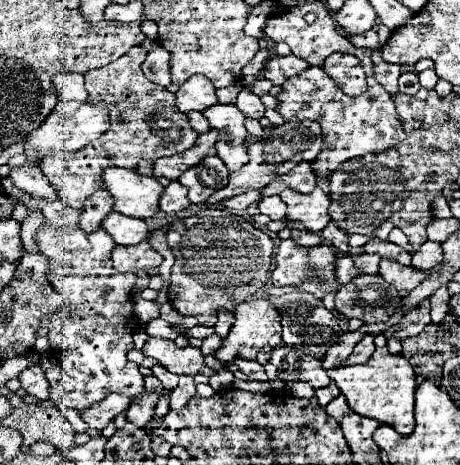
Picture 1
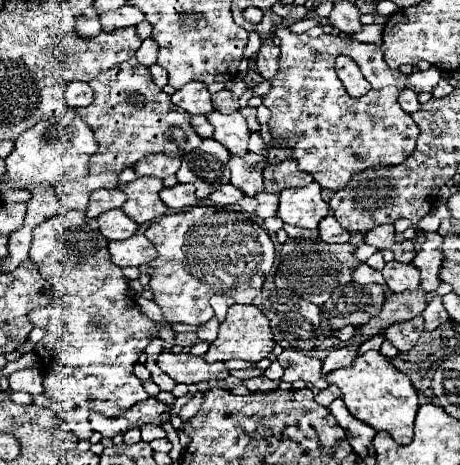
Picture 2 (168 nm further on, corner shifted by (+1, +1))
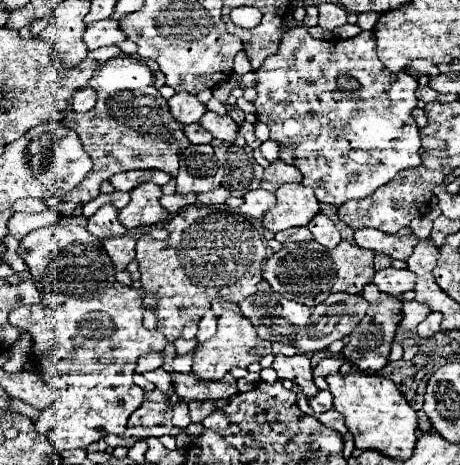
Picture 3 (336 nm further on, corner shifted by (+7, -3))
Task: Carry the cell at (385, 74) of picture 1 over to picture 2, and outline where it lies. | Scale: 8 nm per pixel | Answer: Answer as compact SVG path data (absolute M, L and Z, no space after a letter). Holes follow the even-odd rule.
M402 89L402 93L398 95L398 103L400 107L406 111L406 113L414 113L420 109L420 103L418 103L418 97L414 91L410 89Z

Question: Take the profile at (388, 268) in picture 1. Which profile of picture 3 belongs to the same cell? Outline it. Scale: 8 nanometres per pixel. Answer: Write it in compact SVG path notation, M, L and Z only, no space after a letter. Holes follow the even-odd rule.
M388 267L388 269L376 271L376 277L374 277L376 287L382 293L388 293L388 295L394 295L394 297L400 295L400 293L412 291L414 289L414 281L416 281L416 275L412 271L396 269L396 267Z

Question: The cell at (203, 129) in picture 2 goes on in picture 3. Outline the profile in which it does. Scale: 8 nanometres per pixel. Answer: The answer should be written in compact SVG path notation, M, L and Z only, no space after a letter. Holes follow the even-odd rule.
M192 123L192 125L184 127L184 133L190 143L210 143L212 141L212 135L200 123Z

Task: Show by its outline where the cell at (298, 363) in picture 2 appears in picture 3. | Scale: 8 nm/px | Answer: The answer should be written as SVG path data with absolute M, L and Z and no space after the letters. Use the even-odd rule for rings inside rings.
M276 355L272 367L276 369L278 377L296 383L306 397L314 397L318 393L318 387L312 381L310 357L306 357L306 355L294 355L294 357Z

